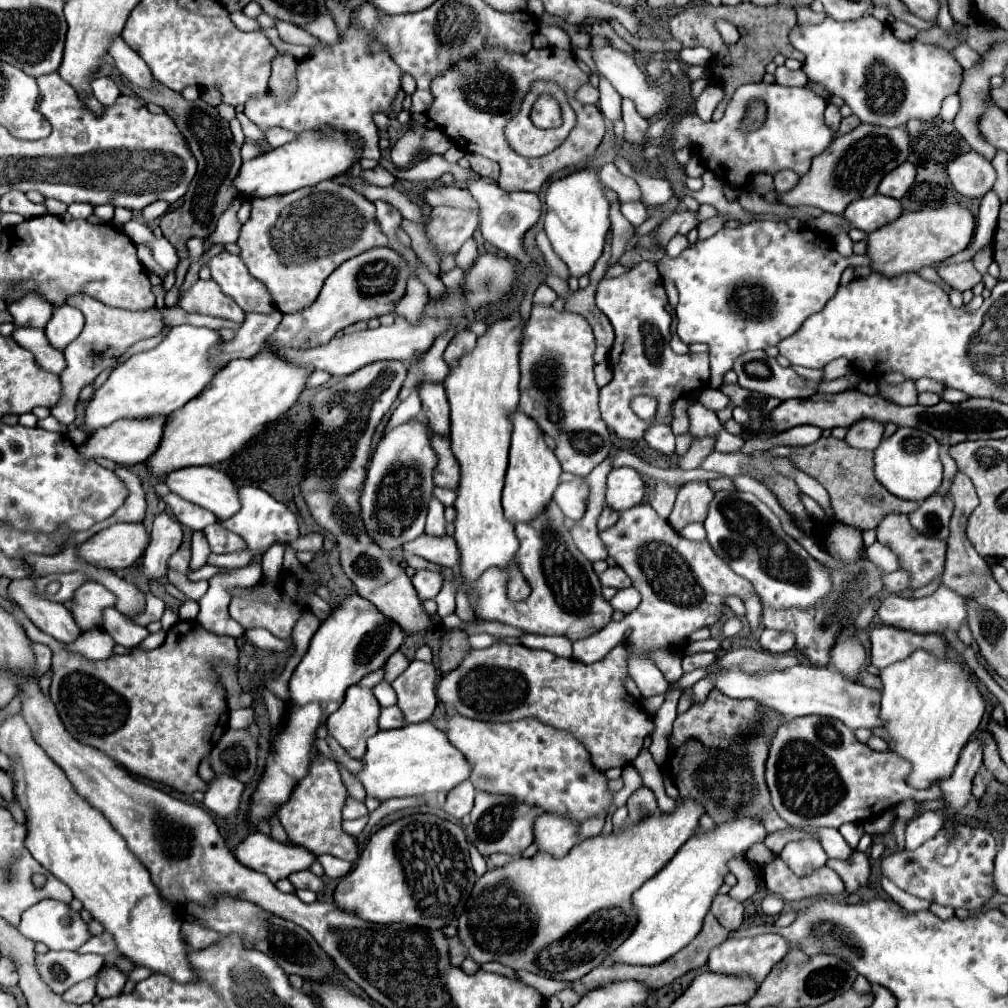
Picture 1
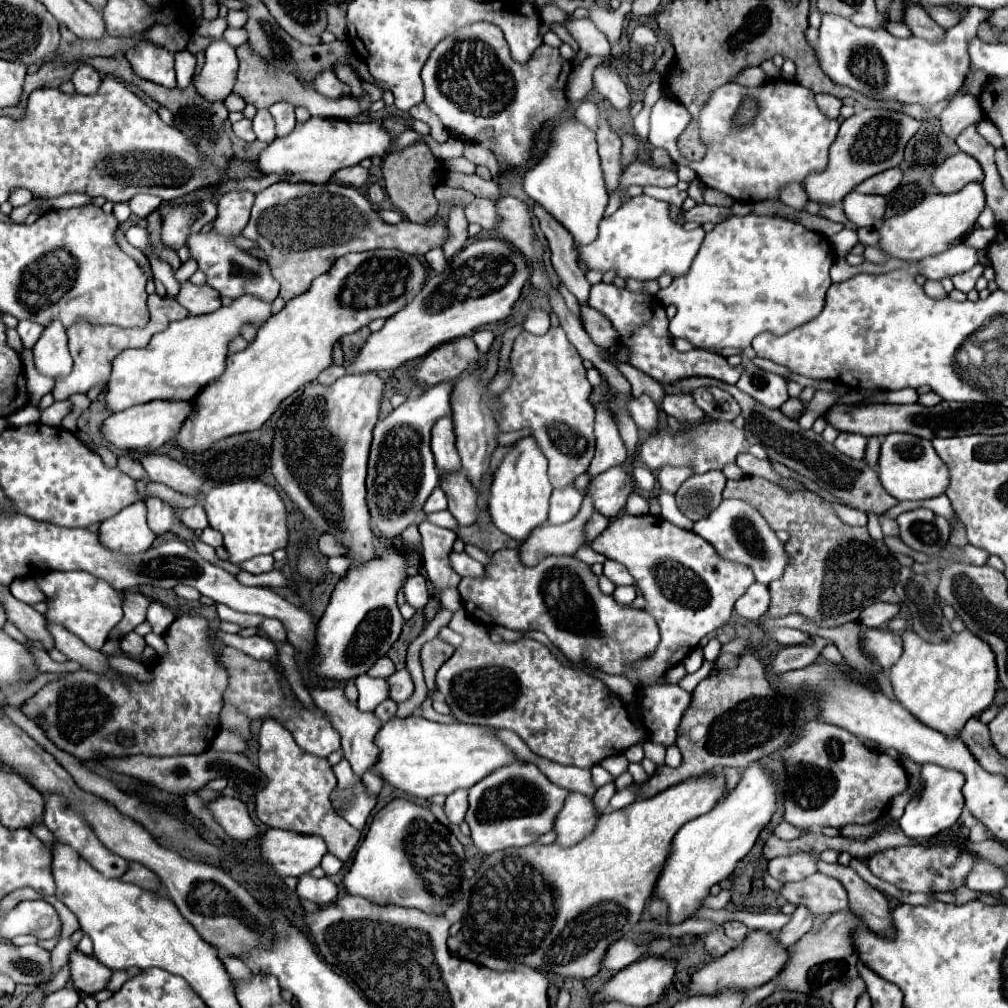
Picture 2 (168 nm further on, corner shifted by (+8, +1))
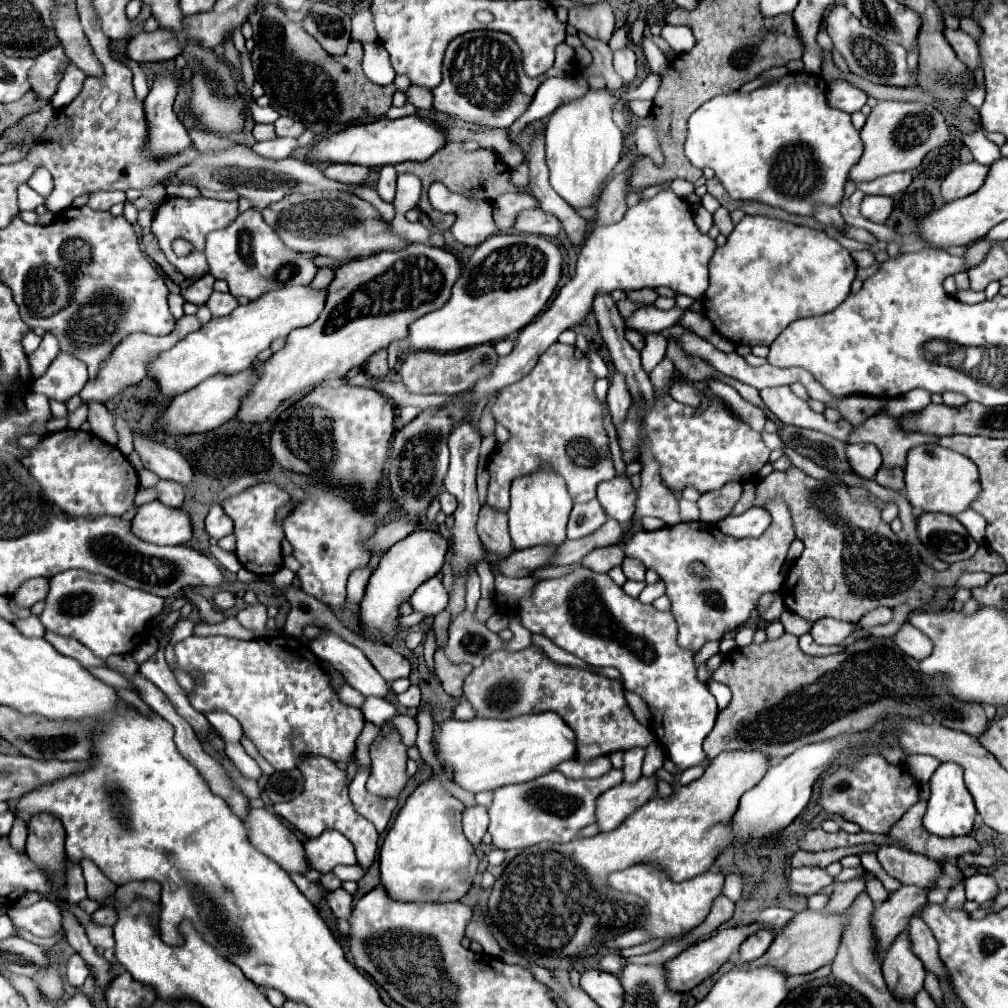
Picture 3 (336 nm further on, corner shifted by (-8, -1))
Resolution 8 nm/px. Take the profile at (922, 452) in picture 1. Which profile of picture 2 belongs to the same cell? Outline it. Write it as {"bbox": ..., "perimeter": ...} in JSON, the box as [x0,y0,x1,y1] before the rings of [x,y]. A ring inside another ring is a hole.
{"bbox":[878,433,950,501],"perimeter":[[[890,433],[884,437],[878,461],[878,477],[884,489],[898,501],[924,501],[946,493],[950,473],[928,439],[910,433]]]}

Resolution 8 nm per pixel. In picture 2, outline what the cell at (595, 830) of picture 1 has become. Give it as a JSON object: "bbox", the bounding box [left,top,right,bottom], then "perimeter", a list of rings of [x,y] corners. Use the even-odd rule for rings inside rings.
{"bbox":[594,781,616,813],"perimeter":[[[610,781],[608,785],[604,785],[604,787],[600,787],[598,791],[596,791],[596,795],[594,795],[594,807],[602,813],[602,811],[606,811],[606,807],[608,807],[608,803],[610,803],[610,797],[616,793],[616,785],[614,785],[614,781]]]}

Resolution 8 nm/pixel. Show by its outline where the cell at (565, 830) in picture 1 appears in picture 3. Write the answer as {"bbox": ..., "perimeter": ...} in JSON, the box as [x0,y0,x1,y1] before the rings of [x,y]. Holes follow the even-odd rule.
{"bbox":[596,777,656,833],"perimeter":[[[640,777],[636,783],[620,783],[596,799],[596,825],[602,833],[614,831],[638,807],[656,793],[656,777]]]}

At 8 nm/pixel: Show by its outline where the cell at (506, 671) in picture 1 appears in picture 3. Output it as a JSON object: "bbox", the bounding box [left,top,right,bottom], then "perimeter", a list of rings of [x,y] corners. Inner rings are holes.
{"bbox":[464,645,656,761],"perimeter":[[[530,645],[522,651],[498,649],[498,651],[490,653],[484,659],[484,663],[480,667],[472,669],[472,673],[466,677],[464,697],[476,709],[478,717],[488,717],[488,719],[514,719],[518,715],[544,713],[544,711],[558,713],[576,735],[576,759],[578,761],[592,761],[600,755],[628,751],[632,747],[648,747],[656,739],[650,733],[650,729],[644,727],[642,723],[638,723],[636,717],[632,715],[632,711],[624,699],[624,687],[620,681],[590,673],[588,669],[560,665],[560,663],[552,661],[548,655],[544,655],[544,651],[538,645]]]}

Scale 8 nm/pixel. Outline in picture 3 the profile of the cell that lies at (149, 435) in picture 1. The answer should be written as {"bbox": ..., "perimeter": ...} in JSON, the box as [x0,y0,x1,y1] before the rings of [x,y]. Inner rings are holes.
{"bbox":[158,371,254,435],"perimeter":[[[242,371],[240,375],[216,375],[200,383],[200,387],[194,387],[192,391],[186,391],[184,395],[176,395],[176,399],[170,401],[166,411],[160,415],[158,425],[164,429],[168,435],[194,435],[194,433],[204,433],[220,427],[222,423],[234,419],[238,407],[240,407],[240,397],[248,393],[252,381],[254,381],[254,371]]]}

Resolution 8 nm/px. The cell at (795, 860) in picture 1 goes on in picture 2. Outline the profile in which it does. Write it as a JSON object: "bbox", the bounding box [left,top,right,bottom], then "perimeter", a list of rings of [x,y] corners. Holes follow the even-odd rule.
{"bbox":[768,853,818,883],"perimeter":[[[796,853],[790,857],[776,857],[776,859],[768,861],[768,873],[782,883],[802,881],[816,871],[818,871],[816,857],[812,857],[808,853]]]}

